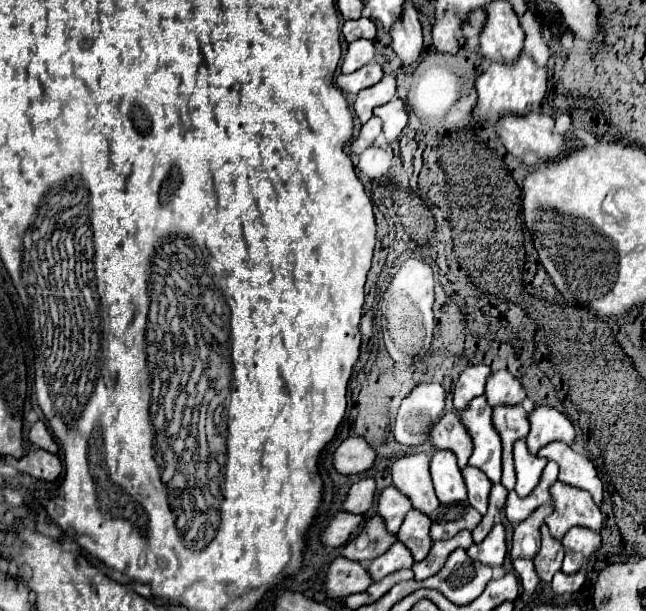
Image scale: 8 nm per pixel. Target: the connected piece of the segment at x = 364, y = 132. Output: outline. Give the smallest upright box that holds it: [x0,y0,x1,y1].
[349,117,381,155]

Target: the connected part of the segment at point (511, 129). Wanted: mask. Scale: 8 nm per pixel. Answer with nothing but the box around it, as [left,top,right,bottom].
[497,111,567,161]

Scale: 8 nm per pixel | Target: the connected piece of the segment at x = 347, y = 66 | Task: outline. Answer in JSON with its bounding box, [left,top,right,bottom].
[341,39,373,73]

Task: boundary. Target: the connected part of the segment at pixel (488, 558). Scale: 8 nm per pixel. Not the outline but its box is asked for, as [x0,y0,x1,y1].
[467,523,507,567]

